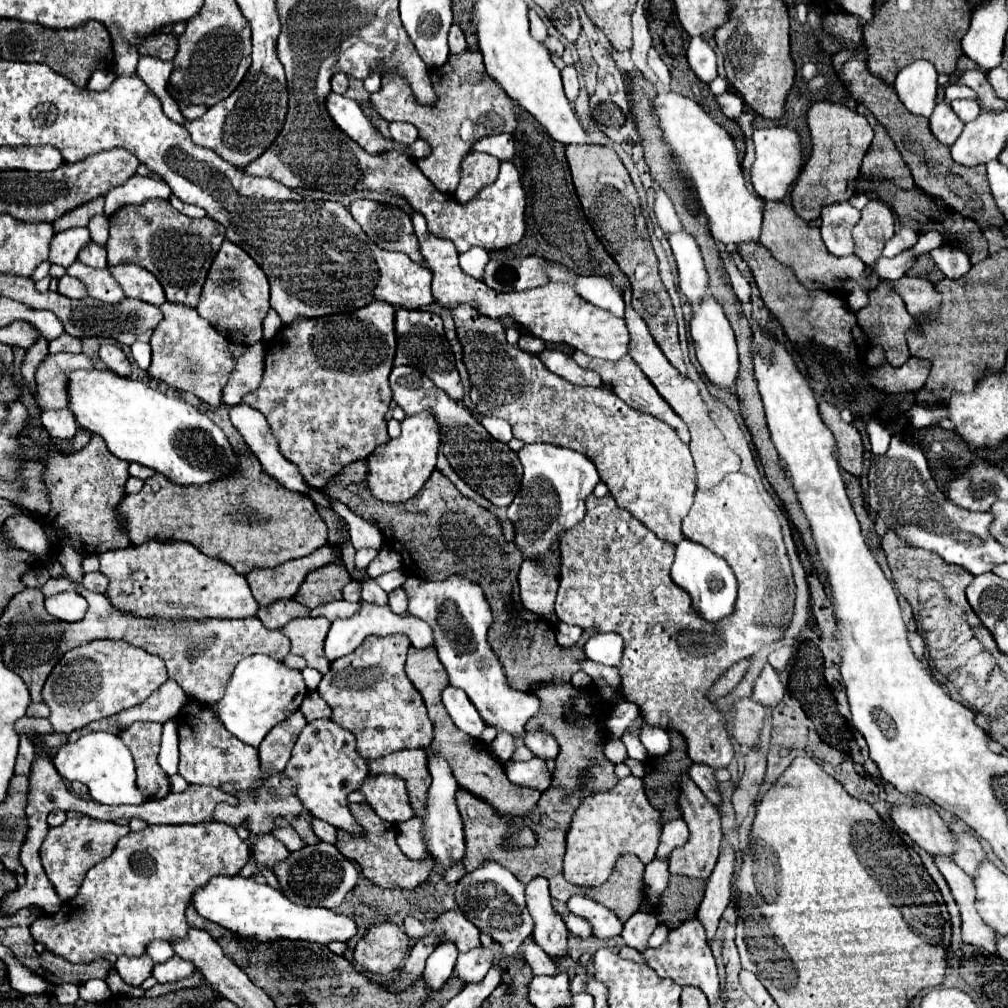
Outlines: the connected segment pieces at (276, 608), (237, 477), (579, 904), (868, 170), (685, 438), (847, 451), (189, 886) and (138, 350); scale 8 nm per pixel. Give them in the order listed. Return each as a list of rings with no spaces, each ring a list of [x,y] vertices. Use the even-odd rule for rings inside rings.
[[[289,599],[289,601],[277,601],[271,607],[259,609],[257,617],[261,619],[263,625],[267,625],[271,629],[283,629],[289,621],[299,619],[299,617],[307,617],[307,615],[309,615],[307,607]]]
[[[235,451],[235,453],[239,455],[239,467],[237,467],[231,475],[221,477],[221,479],[217,479],[217,481],[203,483],[203,485],[175,485],[175,483],[171,483],[167,477],[163,477],[163,475],[157,473],[157,475],[153,475],[151,479],[145,481],[143,491],[139,491],[139,493],[135,493],[135,495],[127,495],[127,497],[123,499],[123,503],[119,505],[119,513],[125,517],[125,527],[127,527],[127,531],[129,531],[131,543],[141,545],[141,543],[145,543],[145,541],[149,541],[149,539],[161,539],[161,541],[165,541],[165,539],[189,541],[189,543],[193,543],[195,547],[199,547],[205,555],[209,555],[209,557],[219,557],[219,559],[231,563],[233,569],[235,569],[239,575],[247,575],[247,571],[251,571],[251,569],[255,569],[255,567],[259,567],[259,569],[277,567],[277,565],[281,565],[281,563],[285,563],[285,561],[311,555],[311,553],[315,551],[315,547],[327,545],[327,525],[323,523],[323,519],[321,519],[321,515],[317,513],[317,509],[315,509],[315,505],[311,503],[311,499],[309,499],[307,495],[303,495],[303,493],[295,493],[295,491],[287,491],[285,487],[279,487],[279,485],[275,483],[275,479],[271,479],[271,477],[263,471],[261,463],[257,461],[257,457],[255,457],[251,451],[247,451],[247,453]]]
[[[581,895],[571,897],[567,901],[567,909],[577,917],[587,919],[591,923],[593,937],[597,939],[609,939],[609,937],[621,935],[623,931],[623,921],[615,913],[607,911],[607,907],[603,907],[601,903],[589,897],[581,897]]]
[[[857,107],[857,113],[865,115],[869,125],[873,127],[875,131],[875,137],[873,137],[873,143],[869,147],[869,151],[865,153],[863,157],[863,167],[861,167],[861,173],[863,175],[871,175],[875,179],[891,179],[897,187],[903,187],[903,189],[911,189],[915,187],[913,183],[913,177],[909,173],[909,169],[905,167],[899,151],[895,149],[893,141],[889,139],[885,127],[871,115],[871,111],[867,111],[867,107]]]
[[[575,351],[575,353],[573,353],[573,359],[575,359],[575,363],[577,363],[579,367],[597,371],[597,373],[601,375],[603,383],[611,383],[611,385],[613,385],[613,393],[615,393],[619,399],[623,399],[629,407],[633,407],[633,409],[637,409],[637,411],[643,411],[643,413],[649,413],[649,415],[653,415],[653,417],[657,417],[657,419],[663,419],[667,425],[671,425],[671,427],[677,431],[679,439],[681,439],[685,445],[689,445],[689,429],[687,429],[687,425],[685,425],[683,419],[669,407],[669,403],[657,393],[657,389],[651,385],[651,381],[645,377],[645,373],[639,369],[639,365],[633,361],[631,355],[625,355],[625,357],[617,359],[617,361],[605,361],[605,359],[593,359],[593,357],[583,355],[581,351]]]
[[[819,403],[819,411],[821,417],[825,421],[825,425],[833,431],[835,441],[837,441],[837,457],[841,467],[851,473],[853,477],[861,477],[861,469],[863,469],[863,443],[861,443],[861,435],[859,431],[845,423],[837,411],[837,407],[829,405],[829,403]]]
[[[209,821],[197,825],[147,825],[141,831],[131,831],[117,841],[111,857],[97,863],[85,877],[81,891],[75,899],[63,903],[57,915],[39,917],[31,925],[35,941],[43,943],[51,953],[71,961],[89,963],[105,955],[131,955],[139,957],[153,939],[177,939],[187,935],[185,909],[191,901],[193,887],[201,887],[215,875],[237,875],[249,861],[249,847],[237,835],[235,827]]]
[[[133,343],[131,345],[133,359],[141,369],[147,369],[151,365],[151,345],[149,343]]]

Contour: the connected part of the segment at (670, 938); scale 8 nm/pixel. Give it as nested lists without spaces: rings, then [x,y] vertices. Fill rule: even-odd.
[[[695,915],[689,917],[687,921],[683,921],[677,929],[671,929],[661,947],[643,951],[643,957],[645,957],[647,965],[651,965],[657,971],[657,975],[673,979],[679,985],[699,987],[707,995],[711,1005],[717,1001],[717,997],[719,997],[719,979],[717,979],[715,959],[713,959],[711,947],[707,943],[705,929],[703,929],[701,921]]]

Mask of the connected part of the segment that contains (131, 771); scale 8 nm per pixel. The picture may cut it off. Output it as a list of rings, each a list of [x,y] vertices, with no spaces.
[[[89,733],[75,743],[67,743],[57,751],[57,771],[67,781],[81,781],[89,787],[91,797],[103,805],[139,805],[143,795],[135,783],[135,765],[125,743],[111,733]]]

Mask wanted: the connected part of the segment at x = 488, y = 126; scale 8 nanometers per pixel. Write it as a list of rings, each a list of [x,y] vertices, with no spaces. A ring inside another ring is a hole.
[[[465,49],[459,55],[449,55],[443,67],[429,69],[429,77],[437,95],[433,105],[417,103],[407,79],[397,71],[383,75],[381,89],[371,93],[371,105],[389,123],[409,121],[419,129],[419,137],[429,143],[431,153],[425,159],[417,159],[417,167],[439,191],[455,193],[455,187],[459,185],[459,163],[471,151],[473,143],[487,135],[515,131],[515,101],[511,101],[505,91],[489,77],[479,51]]]

